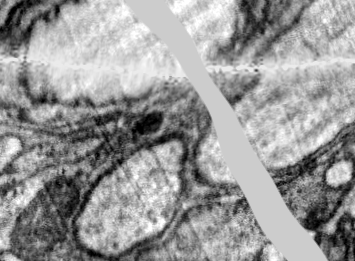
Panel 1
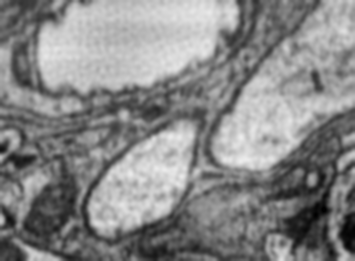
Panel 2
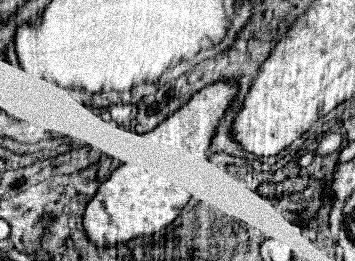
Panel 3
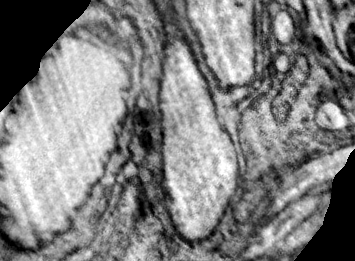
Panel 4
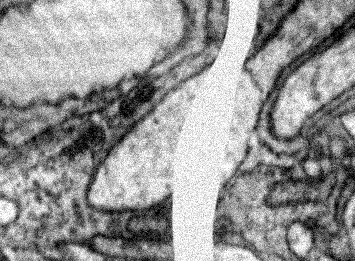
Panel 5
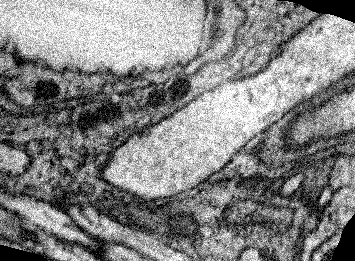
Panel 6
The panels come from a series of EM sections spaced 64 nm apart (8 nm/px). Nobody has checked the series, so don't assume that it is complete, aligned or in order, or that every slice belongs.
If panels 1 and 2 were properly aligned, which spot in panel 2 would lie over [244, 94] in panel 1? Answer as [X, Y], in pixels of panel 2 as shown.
[222, 100]

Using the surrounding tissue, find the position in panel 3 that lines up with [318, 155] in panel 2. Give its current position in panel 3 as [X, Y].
[322, 148]

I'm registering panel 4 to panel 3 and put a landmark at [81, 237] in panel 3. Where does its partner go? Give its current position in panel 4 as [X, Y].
[195, 258]

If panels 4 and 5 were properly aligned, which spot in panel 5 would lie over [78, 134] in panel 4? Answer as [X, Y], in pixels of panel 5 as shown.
[96, 54]

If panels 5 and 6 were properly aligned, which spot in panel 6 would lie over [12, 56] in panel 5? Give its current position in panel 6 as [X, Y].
[56, 14]

